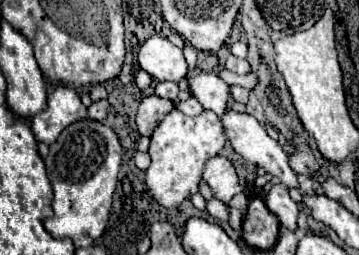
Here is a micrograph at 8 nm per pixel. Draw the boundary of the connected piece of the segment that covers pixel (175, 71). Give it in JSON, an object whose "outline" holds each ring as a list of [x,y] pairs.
{"outline":[[[158,35],[150,37],[140,47],[138,63],[156,81],[174,81],[174,83],[178,83],[188,73],[188,65],[186,65],[186,59],[182,55],[182,49],[178,49],[168,39],[162,39]]]}

